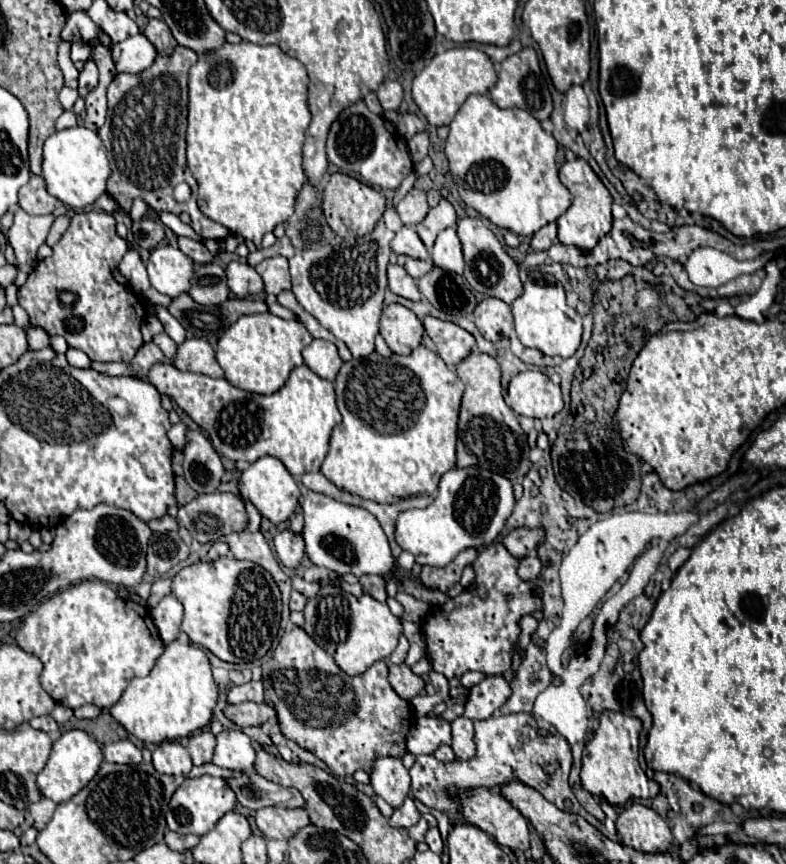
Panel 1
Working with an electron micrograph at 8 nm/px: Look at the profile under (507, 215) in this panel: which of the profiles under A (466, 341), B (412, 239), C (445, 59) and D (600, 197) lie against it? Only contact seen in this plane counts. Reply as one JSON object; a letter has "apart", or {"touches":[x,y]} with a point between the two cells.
{"A":"apart","B":"apart","C":{"touches":[463,103]},"D":{"touches":[567,190]}}

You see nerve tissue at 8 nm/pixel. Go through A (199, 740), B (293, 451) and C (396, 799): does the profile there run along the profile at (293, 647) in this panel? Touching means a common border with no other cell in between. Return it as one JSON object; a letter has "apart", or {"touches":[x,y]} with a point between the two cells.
{"A":"apart","B":"apart","C":{"touches":[380,756]}}

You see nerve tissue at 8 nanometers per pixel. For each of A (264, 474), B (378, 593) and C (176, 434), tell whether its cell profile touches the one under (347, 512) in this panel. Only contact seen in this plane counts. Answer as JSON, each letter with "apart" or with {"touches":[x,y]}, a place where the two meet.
{"A":{"touches":[299,500]},"B":{"touches":[377,574]},"C":"apart"}

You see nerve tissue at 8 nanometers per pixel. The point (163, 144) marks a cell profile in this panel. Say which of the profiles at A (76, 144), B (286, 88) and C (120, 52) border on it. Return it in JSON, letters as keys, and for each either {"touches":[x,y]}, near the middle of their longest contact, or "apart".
{"A":{"touches":[107,159]},"B":{"touches":[186,157]},"C":{"touches":[141,71]}}

